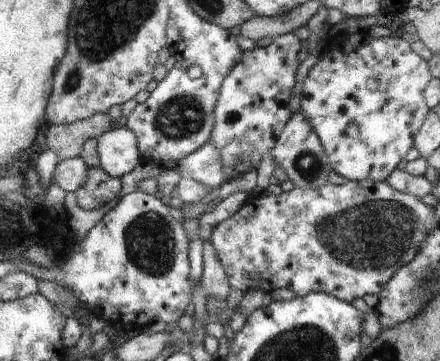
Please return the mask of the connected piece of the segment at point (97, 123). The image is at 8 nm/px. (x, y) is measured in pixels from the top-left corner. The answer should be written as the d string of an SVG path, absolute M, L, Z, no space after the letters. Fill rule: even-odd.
M108 113L92 115L69 125L49 125L46 130L47 148L54 150L59 160L78 157L88 139L97 139L104 131L118 124L113 123Z

